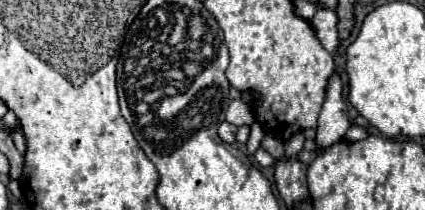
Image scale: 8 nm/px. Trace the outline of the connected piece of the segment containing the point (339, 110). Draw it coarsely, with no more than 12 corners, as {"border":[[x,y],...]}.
{"border":[[337,74],[329,80],[319,114],[317,154],[341,142],[349,128]]}

